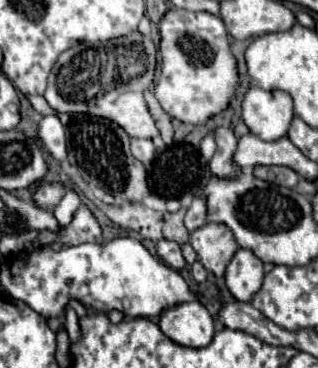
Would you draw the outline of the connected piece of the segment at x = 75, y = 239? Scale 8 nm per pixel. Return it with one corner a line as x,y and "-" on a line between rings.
81,205
69,227
63,227
61,233
41,231
35,245
45,245
45,243
53,243
53,241
61,241
63,245
79,245
85,241
97,243
97,241
101,241
101,227
99,227
97,219
93,217
93,213
85,205

